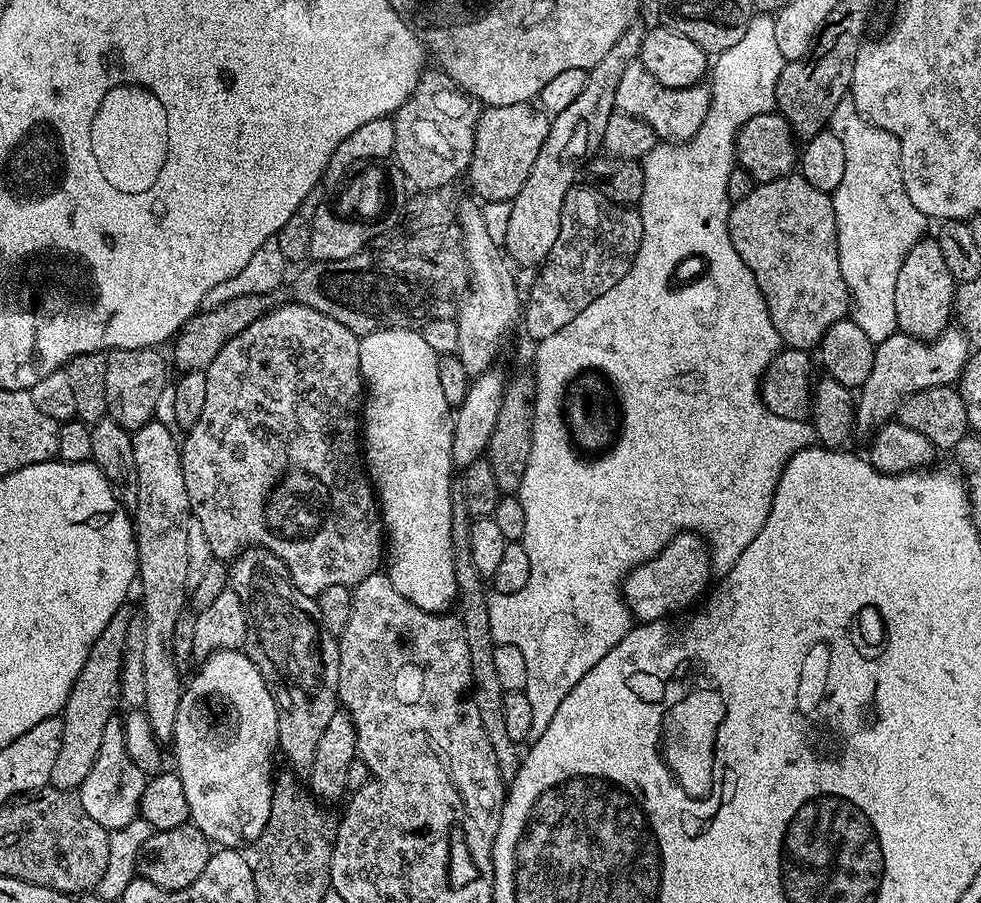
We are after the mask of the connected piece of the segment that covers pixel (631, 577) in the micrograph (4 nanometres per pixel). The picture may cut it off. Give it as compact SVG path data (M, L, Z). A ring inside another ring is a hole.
M692 530L677 532L655 556L627 573L622 584L623 603L630 612L632 607L631 615L636 615L635 619L640 622L662 620L691 609L705 595L708 579L714 576L712 555L709 541L703 535Z

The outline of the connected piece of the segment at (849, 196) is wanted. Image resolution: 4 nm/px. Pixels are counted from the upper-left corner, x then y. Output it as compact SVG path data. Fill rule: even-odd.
M850 98L834 106L830 131L838 142L842 142L842 151L846 154L846 171L842 174L842 182L838 182L835 192L831 193L836 223L836 253L842 278L848 287L850 318L875 346L898 331L894 314L894 282L898 282L898 270L902 270L904 255L925 235L926 218L918 206L910 202L904 189L904 179L900 173L900 143L894 134L875 128L861 119Z

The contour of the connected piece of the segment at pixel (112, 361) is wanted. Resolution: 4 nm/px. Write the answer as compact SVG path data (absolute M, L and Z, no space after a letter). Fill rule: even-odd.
M114 348L107 353L106 402L107 415L113 416L119 427L129 430L143 426L153 419L164 383L168 380L168 368L164 356L156 348Z

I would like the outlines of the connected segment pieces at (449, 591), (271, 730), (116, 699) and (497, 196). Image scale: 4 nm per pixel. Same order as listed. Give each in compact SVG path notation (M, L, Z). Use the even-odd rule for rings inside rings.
M383 328L371 332L360 342L360 375L366 385L366 399L362 404L362 460L366 465L366 475L374 489L378 501L378 512L382 517L383 527L386 529L386 575L388 583L392 585L402 598L409 601L413 608L420 609L425 614L444 612L455 605L458 600L458 589L455 576L454 547L452 548L452 489L454 487L454 465L452 462L452 422L453 413L442 394L442 382L438 382L438 353L430 346L426 346L426 338L419 331L411 328Z
M219 650L206 657L199 667L200 673L189 684L187 681L180 693L178 718L172 735L172 744L176 748L174 768L182 778L194 827L213 845L239 849L244 846L240 844L256 842L270 818L274 799L272 755L276 756L278 752L282 721L258 666L254 666L243 651Z
M125 606L117 610L114 618L106 622L106 630L98 634L98 642L90 646L90 654L86 658L86 666L78 674L74 686L64 703L62 719L62 750L58 750L58 759L54 761L54 770L50 770L51 787L70 792L79 790L84 783L90 768L98 758L99 747L102 746L103 734L108 724L113 723L116 707L122 704L120 696L120 675L124 665L124 650L128 647L128 630L134 623L131 607Z
M535 103L515 104L514 106L485 107L476 124L474 154L466 173L472 179L472 188L484 200L504 200L510 202L522 190L550 123L549 113L541 110Z

